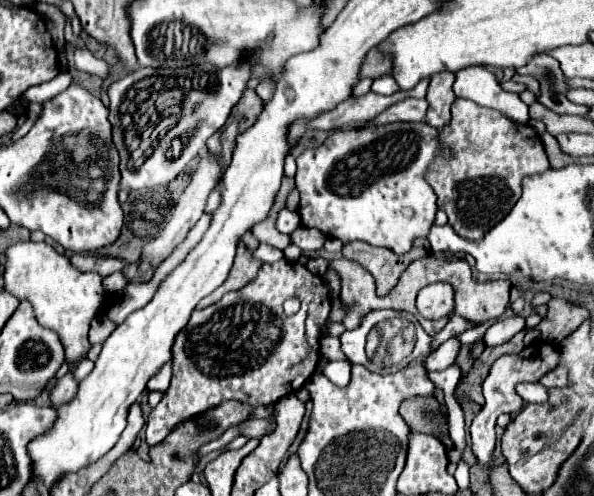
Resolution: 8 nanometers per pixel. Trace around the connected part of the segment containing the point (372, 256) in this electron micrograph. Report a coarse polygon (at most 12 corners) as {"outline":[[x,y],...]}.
{"outline":[[354,241],[344,246],[376,278],[378,294],[396,286],[410,262],[426,256],[414,246],[398,256]]}

